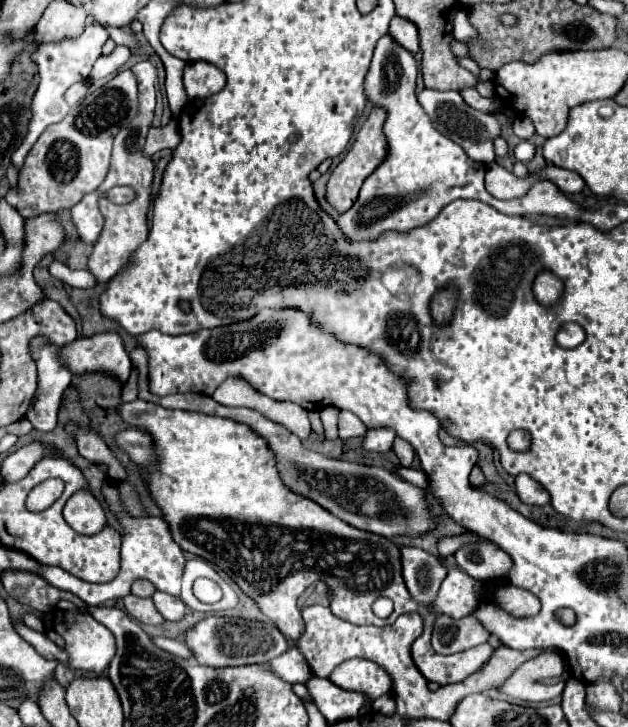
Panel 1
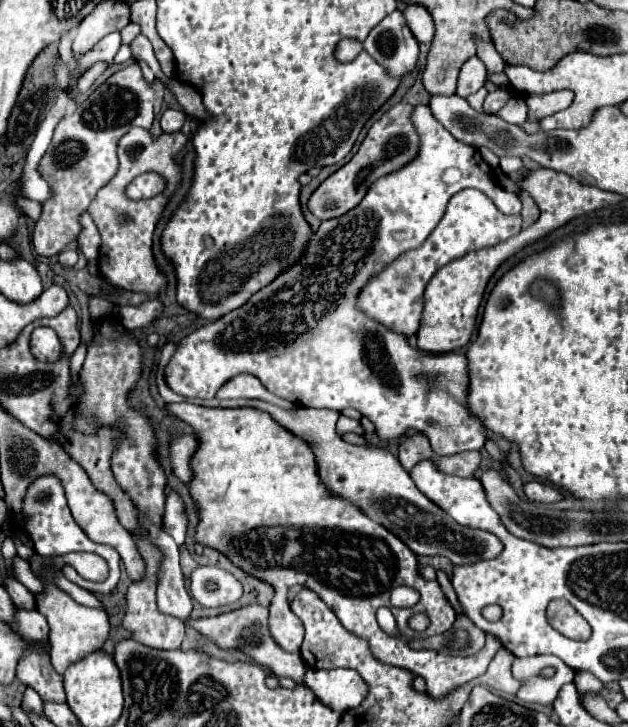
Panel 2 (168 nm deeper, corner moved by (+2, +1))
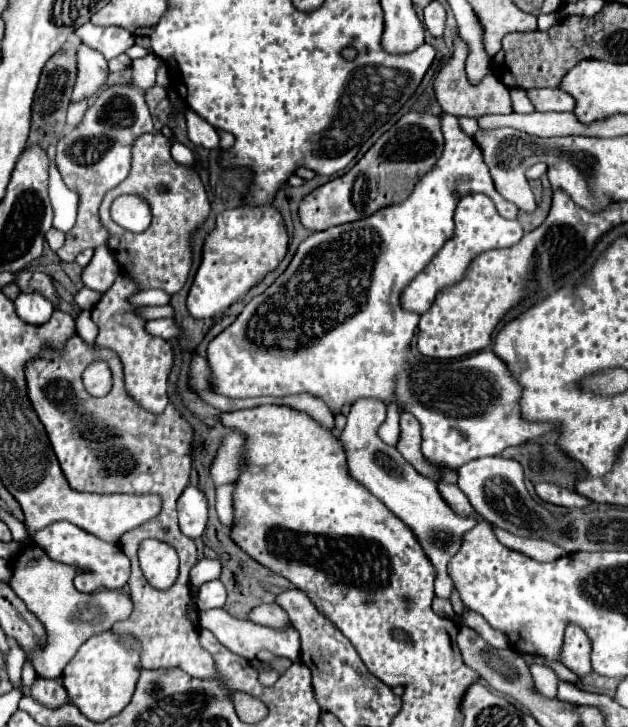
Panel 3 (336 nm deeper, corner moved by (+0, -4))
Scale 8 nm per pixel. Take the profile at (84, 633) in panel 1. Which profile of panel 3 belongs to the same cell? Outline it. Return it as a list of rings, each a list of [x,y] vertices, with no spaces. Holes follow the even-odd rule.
[[[23,545],[11,565],[11,589],[17,593],[19,599],[25,601],[27,609],[37,615],[37,619],[45,625],[47,631],[45,647],[41,649],[41,653],[33,657],[33,667],[39,677],[51,677],[53,681],[61,679],[67,661],[71,661],[71,657],[79,651],[79,645],[83,645],[83,641],[109,631],[113,623],[127,619],[133,611],[131,599],[125,593],[79,593],[73,587],[73,579],[79,573],[79,569],[49,559],[47,553],[43,553],[43,549],[37,545]]]

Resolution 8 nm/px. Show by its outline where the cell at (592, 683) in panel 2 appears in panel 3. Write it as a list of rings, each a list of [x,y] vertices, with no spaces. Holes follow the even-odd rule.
[[[567,625],[565,629],[565,641],[563,641],[563,665],[577,673],[579,677],[585,677],[593,671],[591,661],[591,641],[579,625]]]

